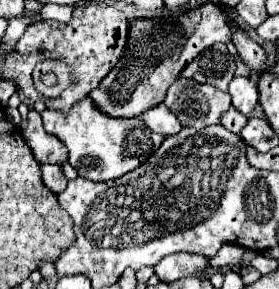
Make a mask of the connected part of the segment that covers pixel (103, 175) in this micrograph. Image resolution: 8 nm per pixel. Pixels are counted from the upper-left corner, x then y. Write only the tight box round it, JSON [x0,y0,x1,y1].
[43,99,165,181]

